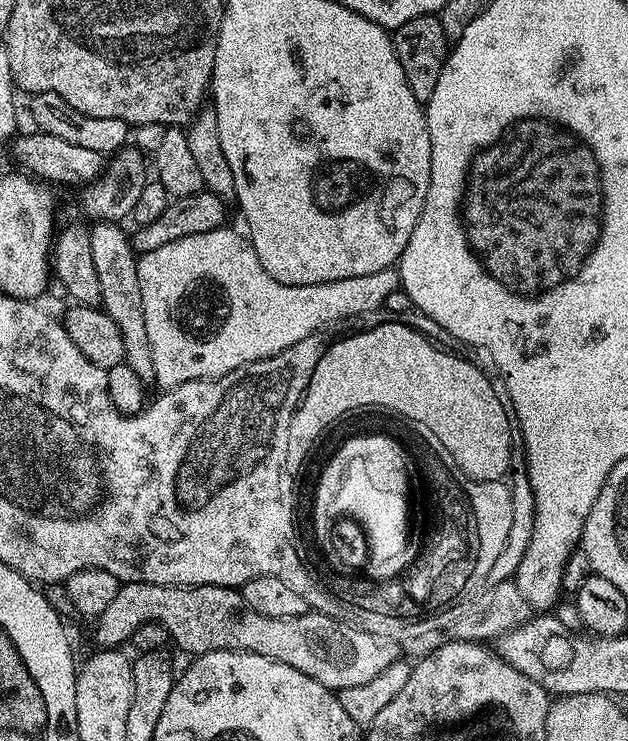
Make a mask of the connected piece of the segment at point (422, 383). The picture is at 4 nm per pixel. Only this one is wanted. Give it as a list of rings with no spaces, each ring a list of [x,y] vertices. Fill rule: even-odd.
[[[397,322],[395,324],[379,324],[365,332],[358,332],[358,337],[354,340],[348,340],[348,343],[337,345],[333,348],[328,356],[324,357],[320,366],[316,369],[316,376],[313,377],[312,385],[306,386],[304,397],[300,399],[299,406],[294,410],[292,421],[290,422],[290,439],[286,442],[286,470],[293,478],[299,477],[300,467],[304,464],[304,459],[308,456],[308,451],[316,444],[316,439],[331,426],[335,420],[340,420],[344,415],[348,416],[353,413],[353,405],[364,404],[367,401],[376,401],[379,404],[392,405],[392,408],[400,409],[400,412],[407,413],[408,416],[415,417],[416,420],[423,420],[424,424],[428,424],[429,428],[435,429],[440,433],[440,437],[444,440],[444,445],[451,449],[452,455],[456,456],[455,460],[460,461],[463,468],[471,471],[470,477],[474,480],[504,480],[509,475],[512,458],[514,455],[514,445],[512,442],[512,434],[514,431],[514,420],[510,415],[509,409],[498,398],[496,393],[496,384],[488,381],[488,376],[476,364],[471,364],[468,360],[463,360],[460,354],[455,351],[447,351],[435,344],[431,344],[427,338],[413,328],[411,323]]]

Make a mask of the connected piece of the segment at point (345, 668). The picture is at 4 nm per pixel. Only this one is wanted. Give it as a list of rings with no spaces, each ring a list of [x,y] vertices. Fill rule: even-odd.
[[[121,583],[118,594],[114,594],[114,602],[110,602],[110,606],[106,606],[106,610],[102,610],[102,614],[95,617],[96,624],[96,640],[101,649],[112,650],[123,640],[128,640],[132,636],[132,632],[136,632],[143,626],[147,620],[157,620],[166,631],[172,635],[172,640],[180,648],[185,648],[191,654],[199,654],[202,652],[253,652],[254,654],[262,654],[271,660],[282,662],[286,666],[294,666],[294,670],[302,670],[302,674],[306,674],[310,678],[314,678],[322,686],[339,690],[346,686],[360,686],[362,682],[370,682],[370,678],[375,678],[376,675],[382,674],[382,670],[386,670],[386,666],[390,666],[401,655],[401,645],[397,641],[388,639],[387,636],[381,635],[379,631],[369,630],[364,626],[357,626],[355,623],[348,623],[345,620],[340,620],[338,617],[327,616],[321,612],[309,610],[298,614],[294,618],[270,618],[258,614],[258,610],[250,610],[250,606],[244,601],[243,591],[234,588],[223,588],[222,586],[194,586],[193,588],[182,588],[170,584],[125,584]]]

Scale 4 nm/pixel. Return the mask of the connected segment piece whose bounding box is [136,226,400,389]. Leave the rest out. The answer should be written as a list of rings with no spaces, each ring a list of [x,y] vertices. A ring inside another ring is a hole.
[[[231,226],[218,230],[210,230],[206,234],[194,234],[190,238],[178,238],[178,242],[166,242],[166,246],[158,246],[158,250],[147,250],[137,259],[138,286],[142,286],[142,310],[146,310],[146,334],[150,334],[150,350],[154,350],[155,383],[165,389],[177,388],[191,380],[217,380],[219,376],[230,374],[250,362],[258,362],[262,358],[270,358],[286,346],[294,346],[294,342],[302,342],[306,334],[315,334],[321,328],[327,328],[335,320],[349,320],[352,316],[361,316],[367,312],[378,312],[383,309],[386,297],[400,288],[400,274],[395,267],[378,270],[374,274],[362,274],[358,278],[342,278],[338,282],[322,282],[310,286],[290,286],[286,282],[278,282],[278,278],[270,278],[266,274],[266,266],[258,258],[251,240],[240,236]]]

